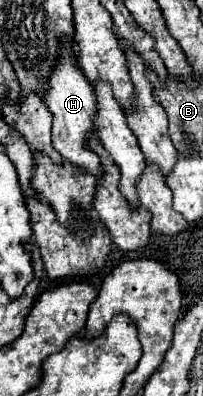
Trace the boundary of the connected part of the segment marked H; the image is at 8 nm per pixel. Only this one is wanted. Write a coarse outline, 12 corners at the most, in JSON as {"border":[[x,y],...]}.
{"border":[[68,57],[52,73],[46,105],[54,149],[102,179],[88,147],[96,93]]}

